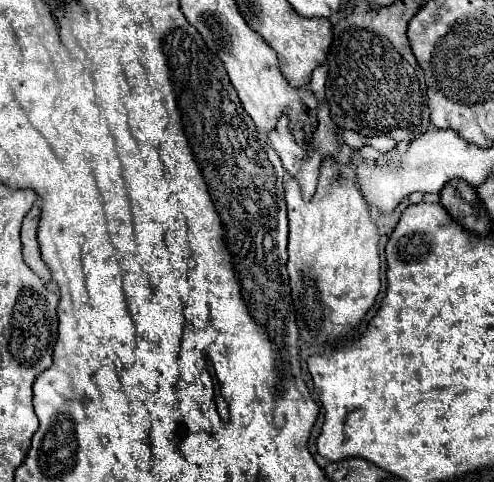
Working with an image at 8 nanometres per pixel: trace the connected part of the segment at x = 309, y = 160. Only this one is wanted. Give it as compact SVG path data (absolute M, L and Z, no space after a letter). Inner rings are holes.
M279 115L277 127L273 131L269 131L267 137L269 137L271 147L281 157L287 173L299 181L301 191L303 191L303 199L311 199L315 195L319 167L323 161L321 153L315 151L311 141L307 141L305 145L297 143L297 139L291 135L287 115Z

